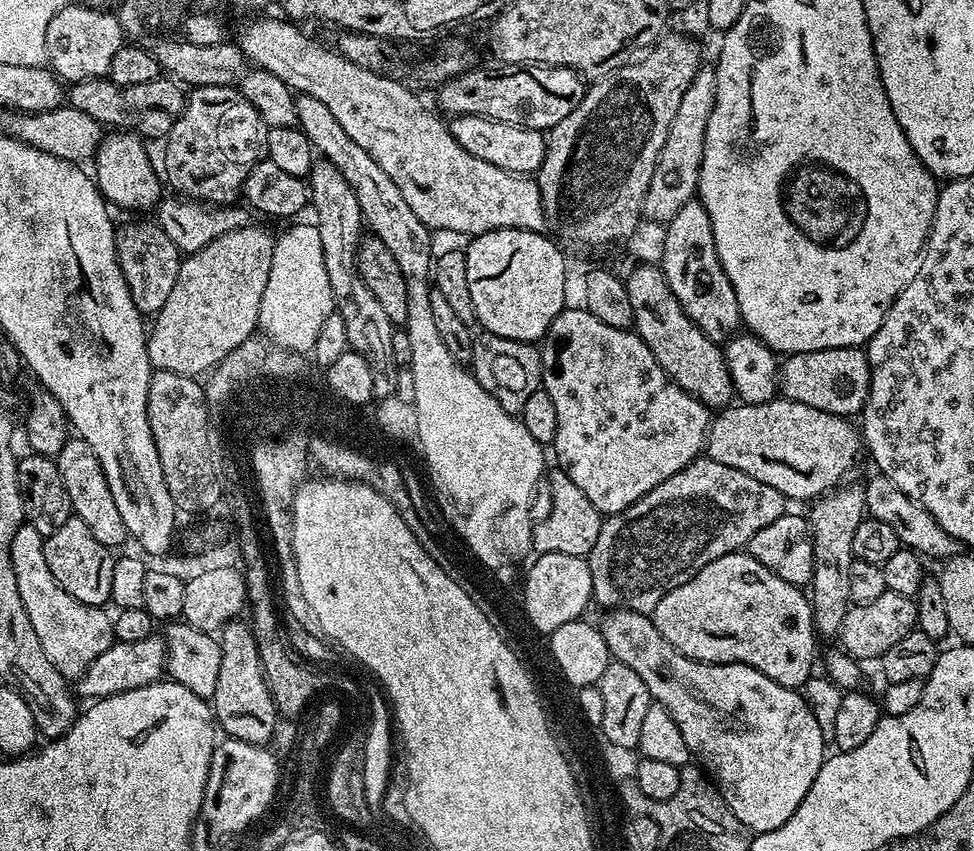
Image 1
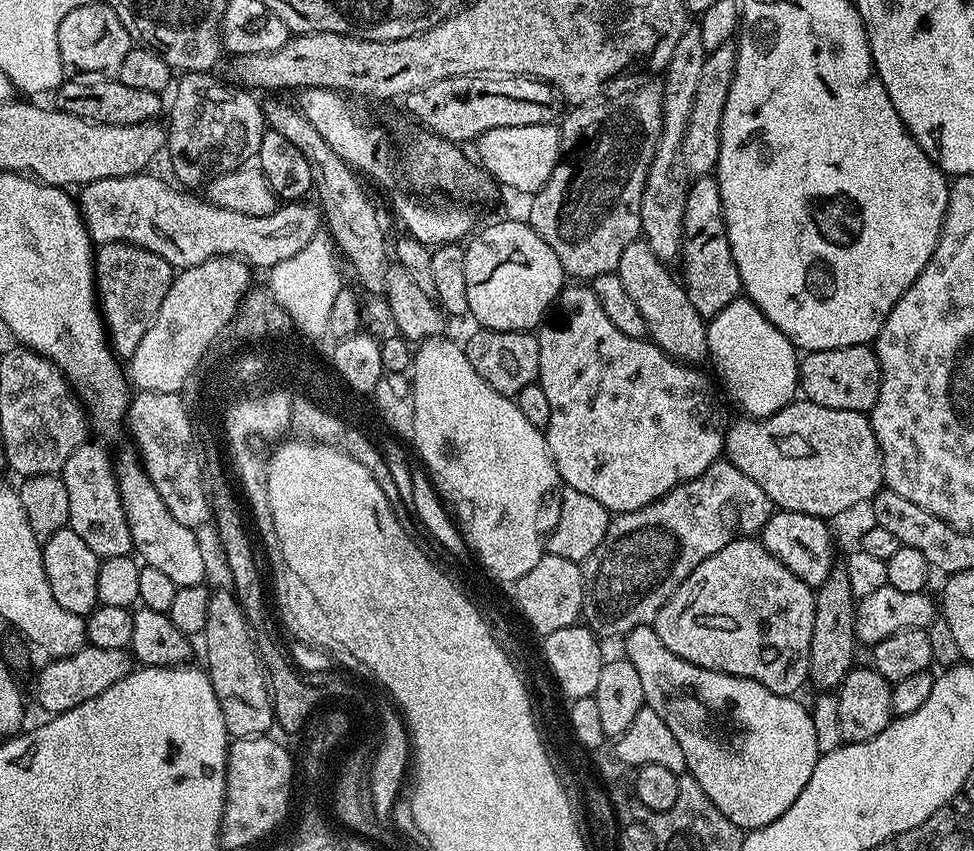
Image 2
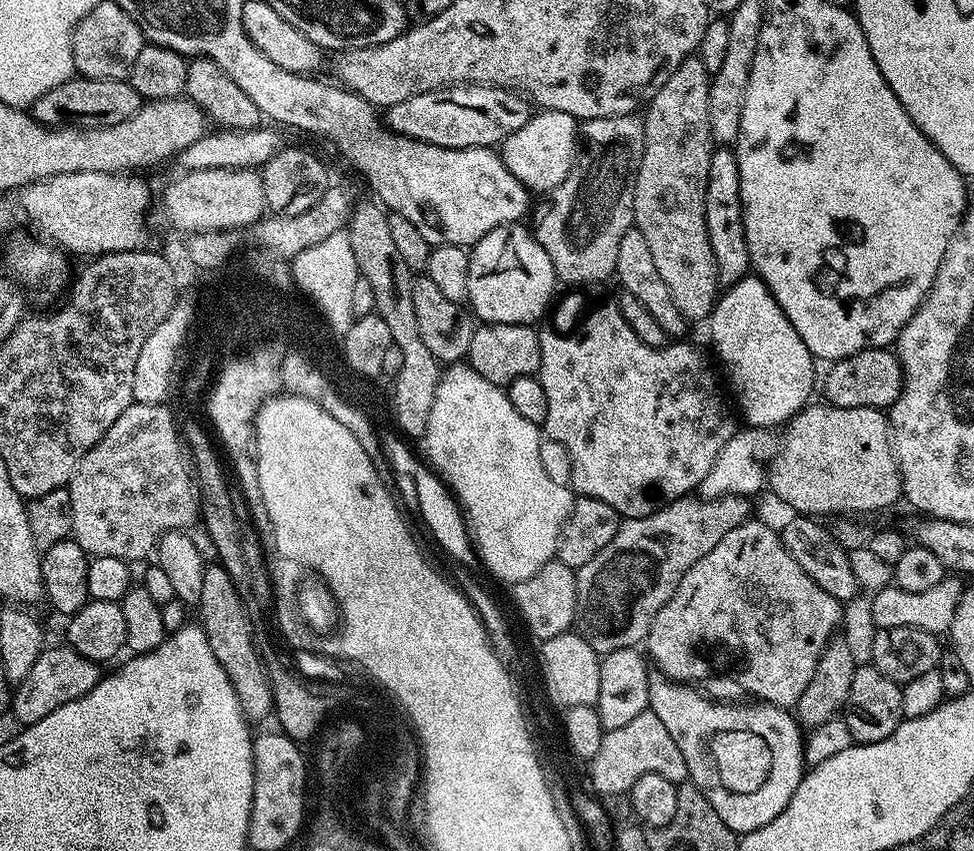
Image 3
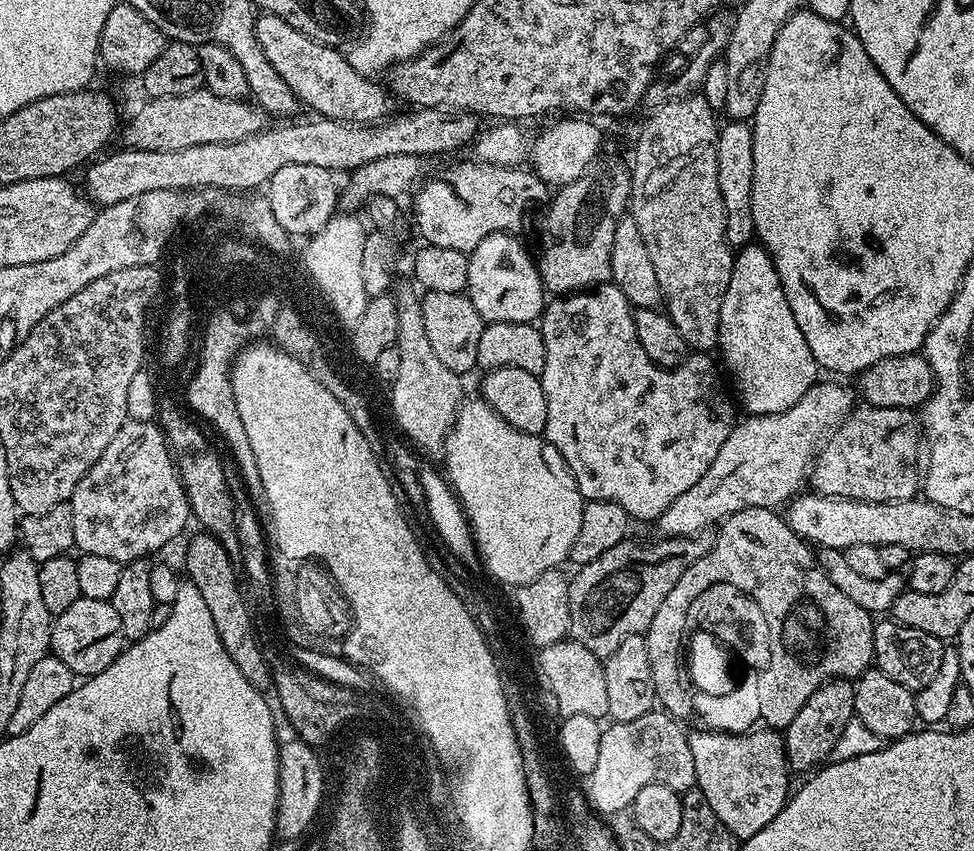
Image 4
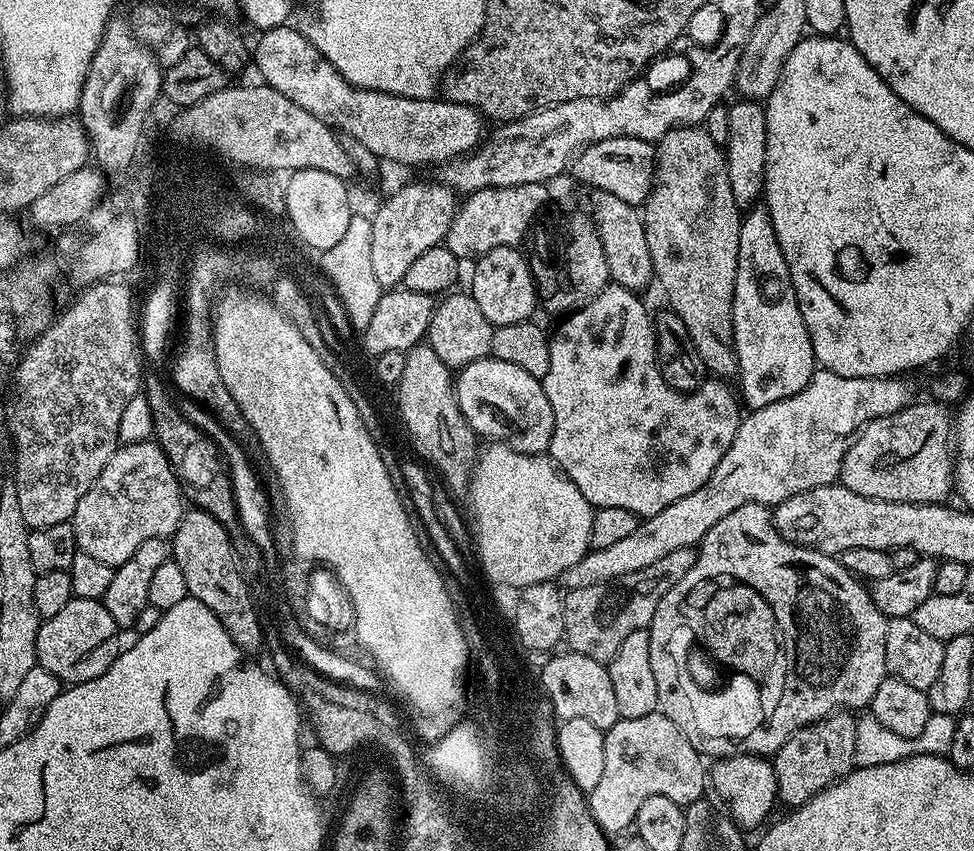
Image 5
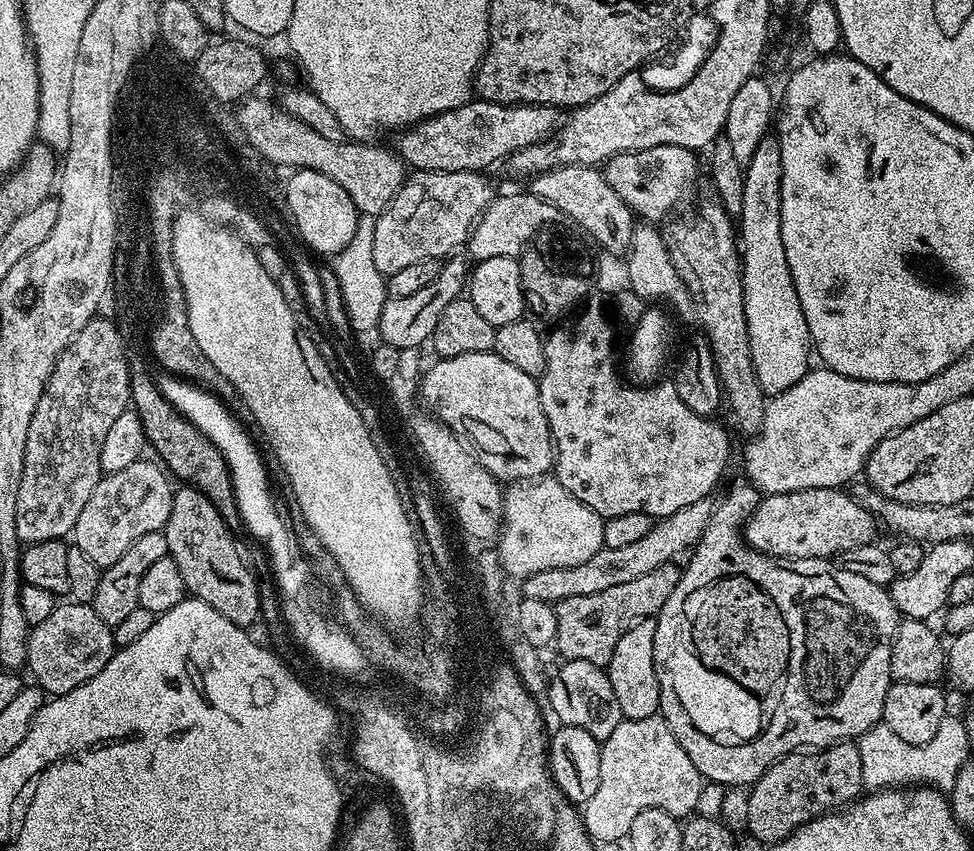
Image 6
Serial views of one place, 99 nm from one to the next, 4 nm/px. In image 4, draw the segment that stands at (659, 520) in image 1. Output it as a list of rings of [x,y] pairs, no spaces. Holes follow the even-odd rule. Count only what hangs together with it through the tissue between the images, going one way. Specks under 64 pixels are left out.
[[[711,531],[692,536],[657,538],[653,544],[635,544],[632,538],[623,540],[614,550],[606,550],[594,562],[579,565],[568,582],[570,594],[570,626],[568,636],[586,650],[606,658],[618,650],[626,638],[647,633],[658,606],[666,602],[666,594],[674,590],[678,578],[711,550],[714,536]]]

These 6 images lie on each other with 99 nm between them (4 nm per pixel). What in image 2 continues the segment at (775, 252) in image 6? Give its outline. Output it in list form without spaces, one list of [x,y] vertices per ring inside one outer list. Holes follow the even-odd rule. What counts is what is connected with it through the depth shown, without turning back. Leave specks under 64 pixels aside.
[[[747,298],[730,302],[730,306],[711,317],[707,325],[710,364],[716,367],[725,390],[745,417],[769,416],[792,403],[801,387],[801,357],[790,338],[758,310],[755,302]]]

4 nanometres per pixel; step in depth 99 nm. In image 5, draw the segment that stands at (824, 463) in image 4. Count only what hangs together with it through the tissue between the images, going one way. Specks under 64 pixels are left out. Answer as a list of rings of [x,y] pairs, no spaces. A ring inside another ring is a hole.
[[[913,403],[892,416],[872,420],[848,445],[839,483],[875,500],[939,504],[954,488],[954,412],[947,403]]]

